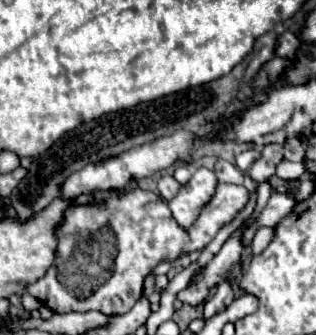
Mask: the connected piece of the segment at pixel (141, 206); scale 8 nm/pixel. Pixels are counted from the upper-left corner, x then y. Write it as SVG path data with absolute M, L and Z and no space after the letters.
M219 183L215 195L189 229L177 225L161 195L139 187L113 193L99 203L69 205L57 227L55 261L45 277L37 281L37 299L55 313L131 309L143 295L145 277L151 275L159 261L175 261L187 253L201 251L243 209L247 199L249 191L245 187Z

